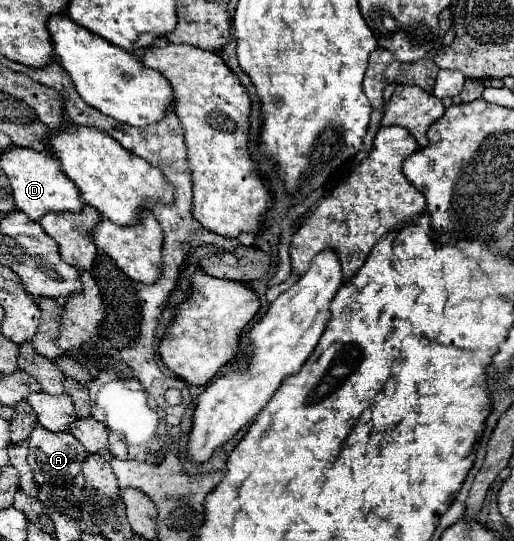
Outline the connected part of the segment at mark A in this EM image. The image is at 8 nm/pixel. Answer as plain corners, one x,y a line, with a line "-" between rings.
34,425
28,447
28,465
38,483
70,485
80,471
80,461
86,457
86,449
72,433
52,433
42,425

